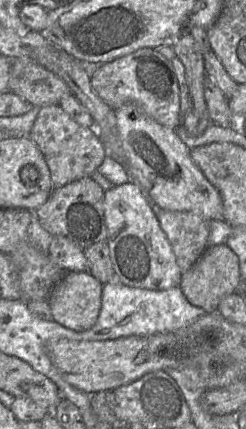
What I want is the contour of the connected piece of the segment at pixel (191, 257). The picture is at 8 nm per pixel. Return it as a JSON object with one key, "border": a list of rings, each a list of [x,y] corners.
{"border":[[[155,208],[159,225],[167,236],[182,274],[203,255],[208,246],[209,222],[202,216],[185,211]]]}

